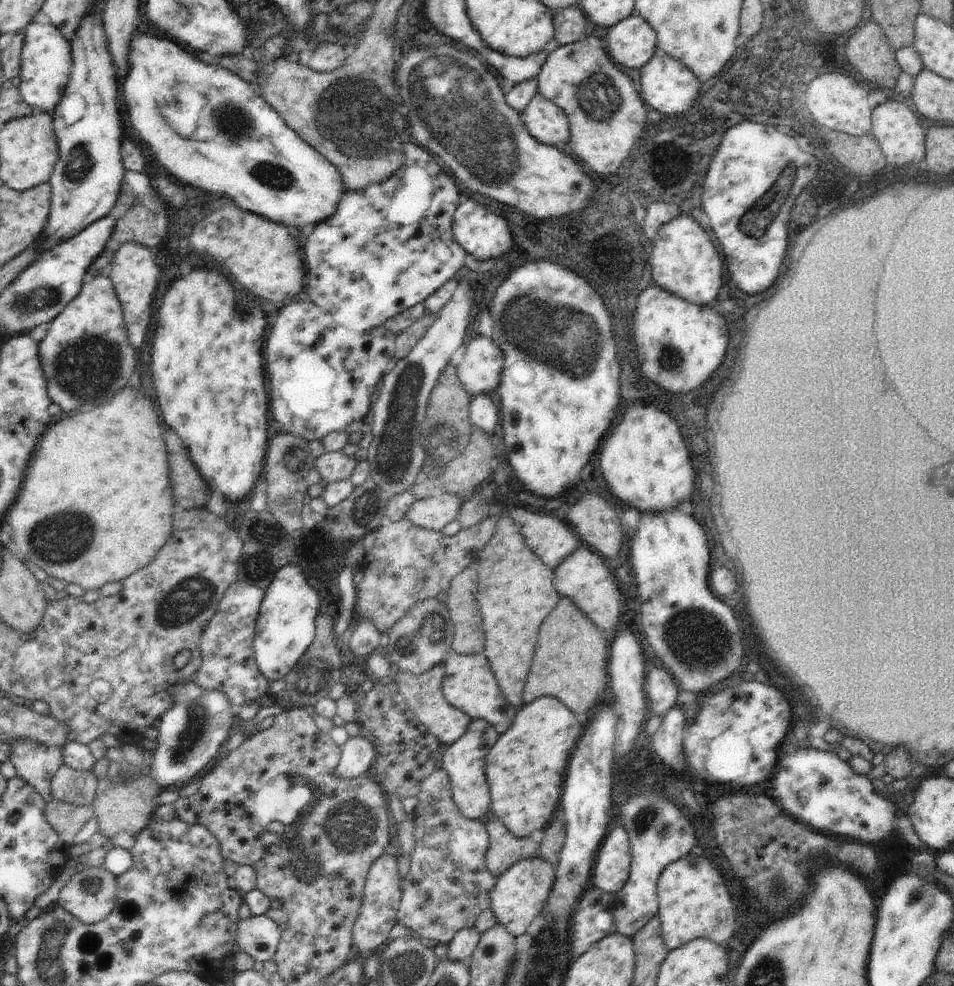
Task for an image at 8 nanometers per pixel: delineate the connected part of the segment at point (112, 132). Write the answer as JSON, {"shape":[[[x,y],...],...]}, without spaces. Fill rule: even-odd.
{"shape":[[[104,3],[94,4],[69,40],[73,66],[62,100],[52,112],[59,148],[58,162],[50,175],[51,209],[35,260],[65,240],[78,236],[84,228],[110,215],[124,182],[121,159],[124,128],[116,108],[116,68],[108,50],[103,22]]]}

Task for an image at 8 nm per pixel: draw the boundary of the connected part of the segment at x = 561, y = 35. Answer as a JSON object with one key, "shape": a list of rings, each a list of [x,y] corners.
{"shape":[[[579,5],[555,12],[553,19],[554,36],[552,38],[559,46],[576,42],[585,35],[584,28],[588,22]]]}

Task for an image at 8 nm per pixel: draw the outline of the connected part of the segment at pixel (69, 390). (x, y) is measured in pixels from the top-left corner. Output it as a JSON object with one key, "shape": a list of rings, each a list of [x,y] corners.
{"shape":[[[96,276],[92,282],[82,285],[78,296],[49,324],[46,338],[39,342],[39,356],[44,378],[48,380],[48,396],[64,412],[72,412],[86,402],[94,406],[106,404],[116,392],[120,392],[128,384],[136,368],[136,350],[128,340],[122,306],[110,277]]]}

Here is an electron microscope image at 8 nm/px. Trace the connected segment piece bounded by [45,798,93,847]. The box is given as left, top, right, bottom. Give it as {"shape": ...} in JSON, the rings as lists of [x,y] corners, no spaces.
{"shape":[[[54,798],[47,802],[45,808],[48,824],[67,847],[73,844],[76,834],[92,818],[92,815],[91,806],[76,806]]]}

